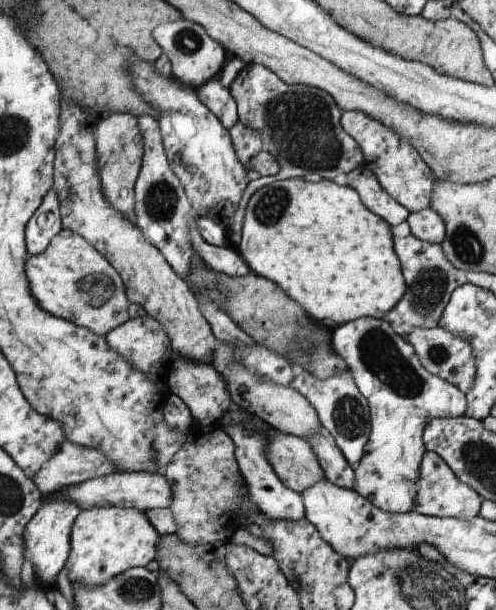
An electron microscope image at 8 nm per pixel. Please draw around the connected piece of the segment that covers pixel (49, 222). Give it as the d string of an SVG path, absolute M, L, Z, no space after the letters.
M55 186L45 197L42 206L26 227L26 249L30 256L37 256L47 249L49 242L62 230L60 203Z

